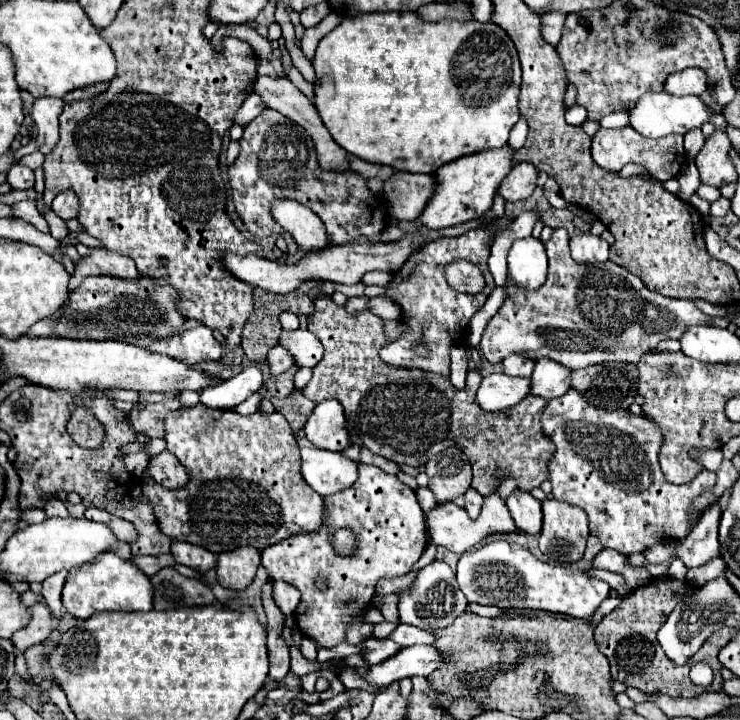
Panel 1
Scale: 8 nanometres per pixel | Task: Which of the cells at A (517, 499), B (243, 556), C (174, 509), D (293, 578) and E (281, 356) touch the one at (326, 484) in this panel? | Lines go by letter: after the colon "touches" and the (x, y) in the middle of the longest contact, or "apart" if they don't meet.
A: apart
B: apart
C: touches (304, 478)
D: touches (348, 486)
E: apart

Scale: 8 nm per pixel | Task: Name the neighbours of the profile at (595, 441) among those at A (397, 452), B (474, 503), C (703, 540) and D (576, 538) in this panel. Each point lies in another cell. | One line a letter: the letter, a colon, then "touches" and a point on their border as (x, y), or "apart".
A: touches (549, 438)
B: apart
C: touches (687, 532)
D: touches (575, 506)

